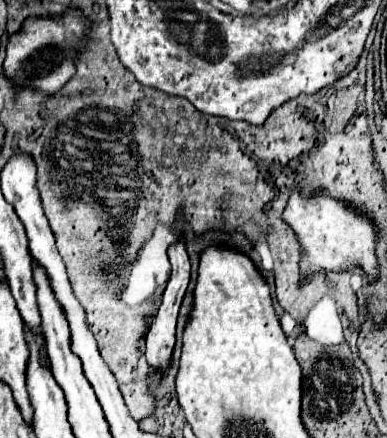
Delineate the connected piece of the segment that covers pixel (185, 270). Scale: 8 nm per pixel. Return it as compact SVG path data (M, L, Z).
M184 234L178 236L178 240L168 248L168 258L170 258L170 264L172 264L172 274L170 274L170 280L168 280L168 286L164 290L164 296L162 296L162 306L158 308L158 312L154 314L152 318L152 324L150 324L150 330L146 334L146 348L144 348L144 356L148 360L148 364L158 370L158 372L164 372L170 368L170 362L172 362L172 350L174 350L174 330L176 330L176 318L178 318L178 310L180 310L180 302L182 302L182 296L186 292L186 286L190 282L190 260L188 260L188 252L186 252L186 238Z

